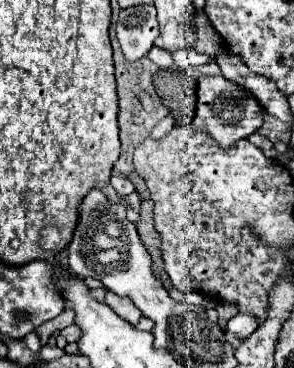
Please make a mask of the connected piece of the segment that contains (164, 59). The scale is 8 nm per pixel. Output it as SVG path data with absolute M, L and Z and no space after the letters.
M153 46L153 48L149 50L147 58L151 58L159 68L173 68L173 58L171 58L171 56L169 56L169 52L167 52L167 50L163 50L163 48Z

